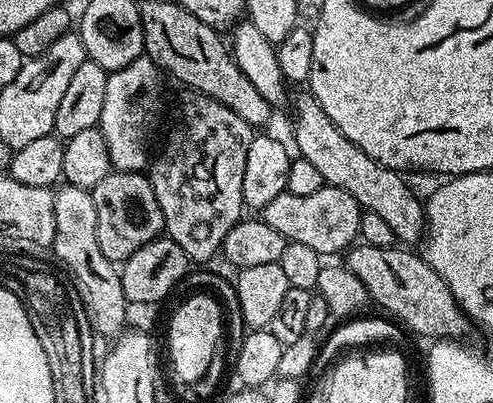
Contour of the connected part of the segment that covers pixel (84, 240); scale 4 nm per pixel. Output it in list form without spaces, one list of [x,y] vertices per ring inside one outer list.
[[[63,183],[54,192],[54,205],[56,238],[52,249],[53,255],[58,255],[59,262],[74,275],[74,280],[78,283],[78,292],[82,295],[80,303],[86,309],[87,325],[99,337],[117,337],[127,327],[125,324],[128,301],[122,289],[122,273],[119,265],[113,260],[104,258],[104,254],[100,251],[100,238],[96,238],[94,193],[88,188]]]

